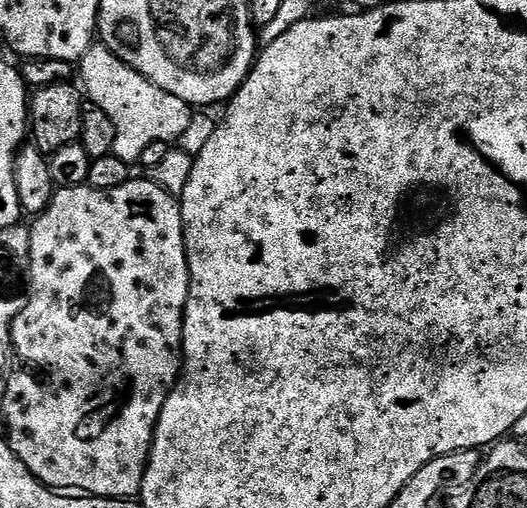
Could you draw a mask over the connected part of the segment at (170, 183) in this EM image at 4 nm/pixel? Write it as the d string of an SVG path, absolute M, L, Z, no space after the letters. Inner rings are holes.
M91 45L80 62L80 77L81 73L85 96L93 105L100 107L100 111L105 111L108 119L112 119L112 127L116 127L113 156L124 159L127 163L138 163L141 162L144 151L152 147L152 143L177 143L182 137L183 150L178 147L171 148L160 165L148 173L149 180L156 182L164 191L175 195L182 194L184 187L188 187L188 179L192 179L194 157L191 155L204 151L208 139L212 139L215 118L210 118L206 111L192 112L192 106L187 101L176 99L176 95L144 79L144 75L128 67L128 63L124 63L116 55L112 55L107 45Z

